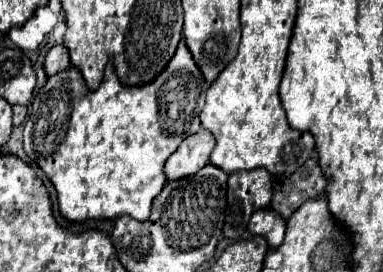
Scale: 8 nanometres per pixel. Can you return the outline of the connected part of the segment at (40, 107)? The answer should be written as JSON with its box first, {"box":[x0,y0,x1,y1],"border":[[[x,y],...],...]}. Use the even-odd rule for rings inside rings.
{"box":[23,42,209,224],"border":[[[183,42],[161,76],[145,86],[121,86],[111,62],[95,92],[89,92],[81,72],[71,66],[47,78],[31,102],[23,148],[53,182],[59,214],[79,224],[123,214],[147,220],[153,198],[165,186],[163,166],[167,158],[187,136],[201,130],[199,112],[207,88],[209,84],[203,82]]]}

